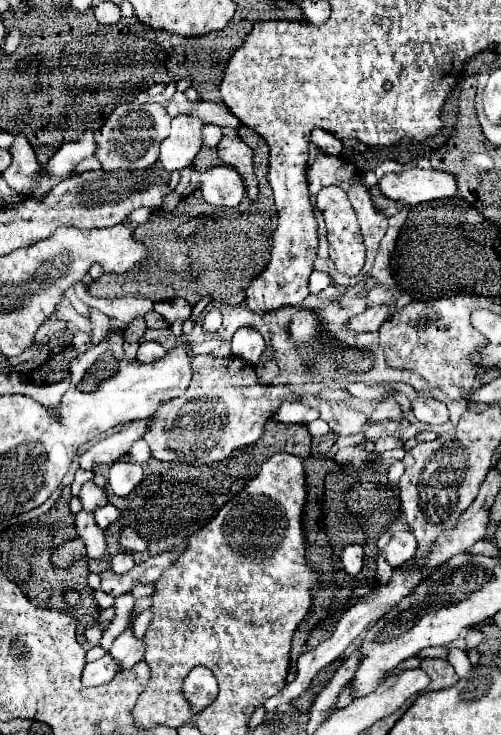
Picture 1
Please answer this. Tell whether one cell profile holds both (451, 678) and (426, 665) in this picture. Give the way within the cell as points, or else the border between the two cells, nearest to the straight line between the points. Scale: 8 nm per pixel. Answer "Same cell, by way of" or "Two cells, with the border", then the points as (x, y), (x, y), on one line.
Same cell, by way of (438, 668)

